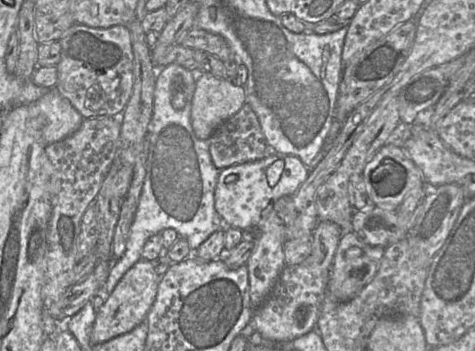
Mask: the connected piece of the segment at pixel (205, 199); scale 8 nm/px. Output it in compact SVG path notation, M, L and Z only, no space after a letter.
M176 63L157 69L153 93L152 117L146 134L147 160L146 175L138 203L138 208L130 228L129 238L122 257L114 261L107 282L105 295L109 296L123 275L141 258L145 242L151 236L167 228L174 229L179 238L184 238L190 249L195 251L215 231L225 227L214 206L214 192L220 170L215 167L209 152L209 141L196 137L191 121L192 98L196 89L197 75Z

